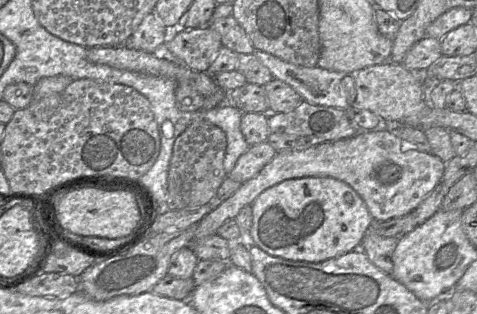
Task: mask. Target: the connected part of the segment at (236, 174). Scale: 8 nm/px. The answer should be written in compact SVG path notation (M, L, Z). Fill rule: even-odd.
M268 142L250 146L227 174L229 178L243 184L253 178L276 155L277 151Z

